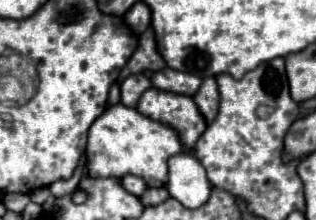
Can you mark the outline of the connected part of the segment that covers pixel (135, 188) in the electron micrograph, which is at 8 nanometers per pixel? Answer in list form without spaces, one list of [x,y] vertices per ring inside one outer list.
[[[124,176],[124,178],[122,178],[122,186],[124,186],[130,194],[134,194],[134,196],[140,196],[140,194],[146,190],[146,182],[144,182],[142,178],[138,178],[138,176]]]

